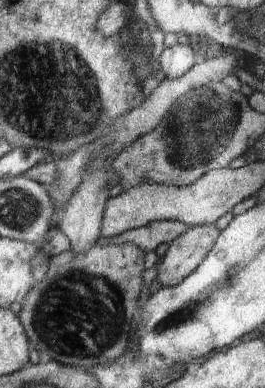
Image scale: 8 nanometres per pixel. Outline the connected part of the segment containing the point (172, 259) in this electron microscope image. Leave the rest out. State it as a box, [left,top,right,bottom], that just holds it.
[155,225,218,287]

